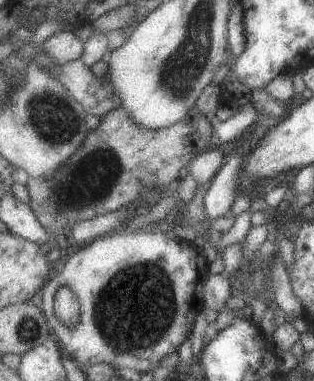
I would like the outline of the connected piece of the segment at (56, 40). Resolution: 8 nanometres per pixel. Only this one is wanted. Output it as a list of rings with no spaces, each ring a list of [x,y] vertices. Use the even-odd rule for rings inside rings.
[[[64,30],[54,34],[44,44],[44,49],[48,51],[48,55],[66,65],[66,63],[72,63],[76,60],[82,60],[84,57],[84,41],[74,33],[73,30]]]

